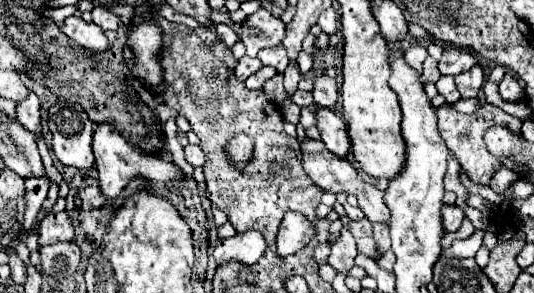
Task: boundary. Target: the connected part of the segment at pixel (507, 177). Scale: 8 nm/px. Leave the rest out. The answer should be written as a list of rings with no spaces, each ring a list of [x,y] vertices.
[[[498,168],[498,172],[494,172],[492,180],[490,180],[490,188],[498,194],[502,194],[514,180],[518,180],[518,174],[508,170],[508,168]]]

